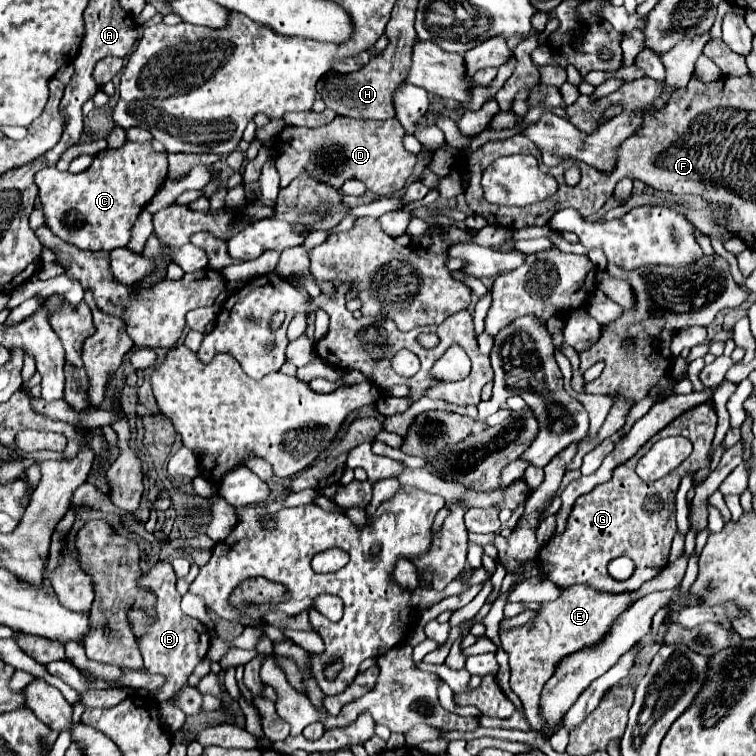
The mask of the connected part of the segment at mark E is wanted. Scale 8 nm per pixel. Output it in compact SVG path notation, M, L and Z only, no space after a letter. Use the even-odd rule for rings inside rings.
M680 556L672 566L662 570L654 580L648 580L640 586L640 590L636 590L632 594L598 592L598 590L592 590L590 586L584 586L584 584L570 586L570 588L562 590L562 596L558 600L544 602L532 624L522 626L522 628L514 628L508 632L500 632L502 648L510 660L510 672L512 672L510 688L520 698L520 702L524 706L524 714L530 714L530 718L540 722L540 728L542 728L544 722L538 718L540 692L542 692L544 682L554 674L554 664L560 658L564 658L584 646L596 644L608 632L612 620L616 620L628 608L628 602L632 598L640 598L640 596L656 590L663 591L677 587L680 580L684 578L687 565L686 556Z

